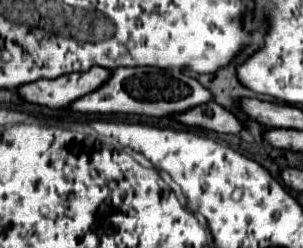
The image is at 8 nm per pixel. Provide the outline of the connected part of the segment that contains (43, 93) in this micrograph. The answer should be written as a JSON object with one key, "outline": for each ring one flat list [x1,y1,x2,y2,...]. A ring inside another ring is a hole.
{"outline":[[92,67,90,71,78,75,62,75,62,79,54,79,46,83,40,79,38,83,28,83,26,87,18,89,20,97,30,103,46,105,46,107,68,107,72,101,96,91,110,79,110,69]]}

